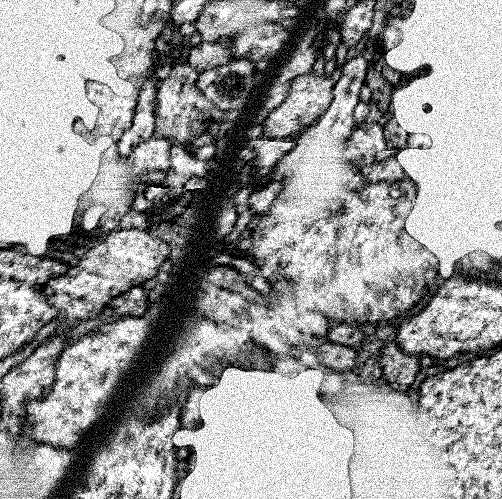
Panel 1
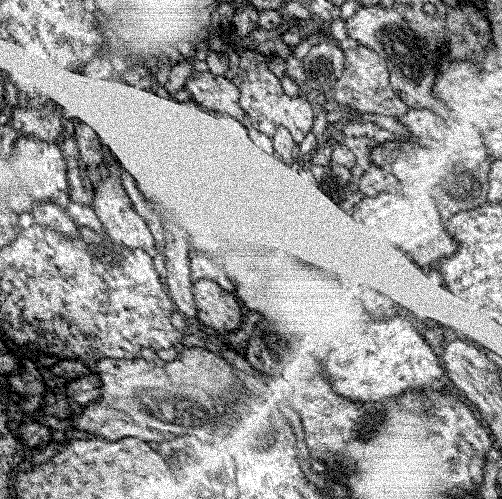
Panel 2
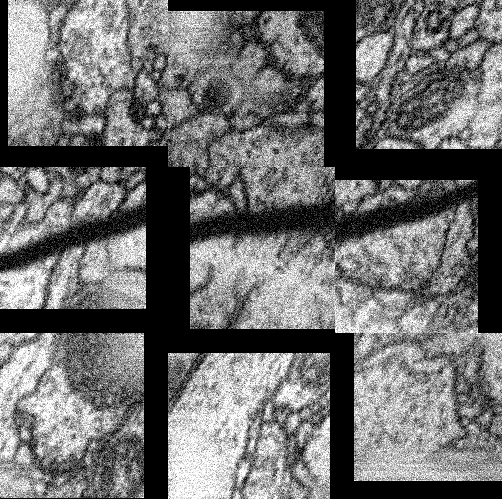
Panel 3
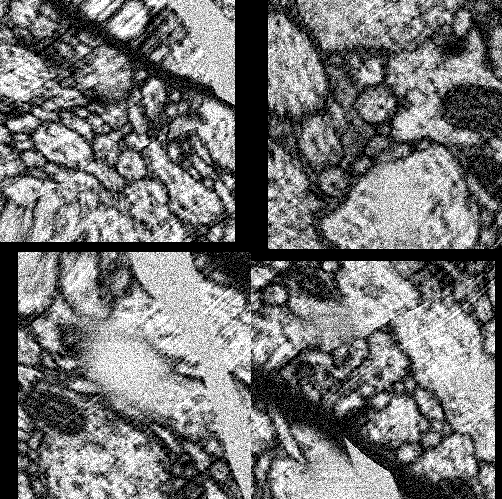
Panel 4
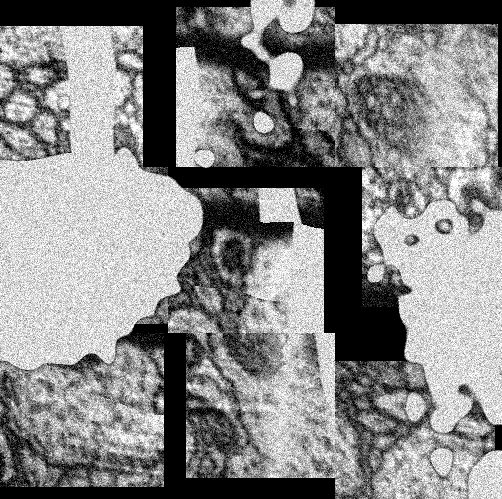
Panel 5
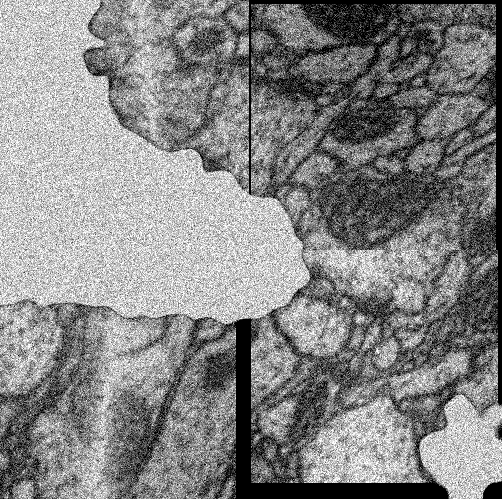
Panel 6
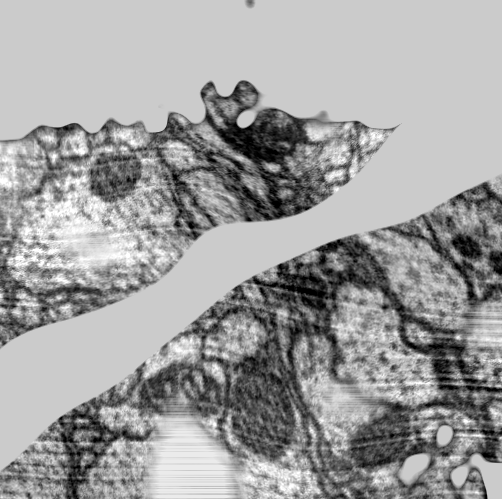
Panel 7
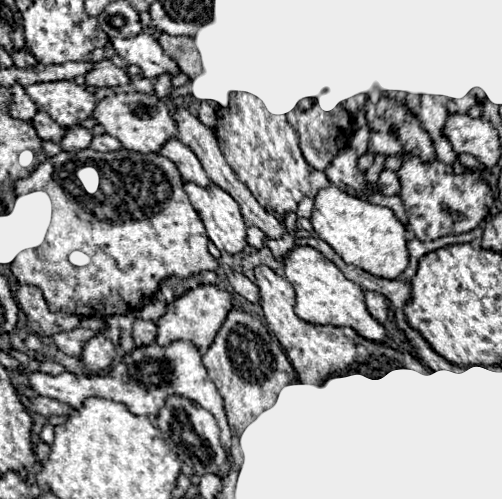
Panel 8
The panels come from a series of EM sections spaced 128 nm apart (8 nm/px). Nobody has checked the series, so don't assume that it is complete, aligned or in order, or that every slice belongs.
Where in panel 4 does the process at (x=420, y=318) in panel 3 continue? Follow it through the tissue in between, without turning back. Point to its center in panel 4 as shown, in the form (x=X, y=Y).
(x=367, y=68)

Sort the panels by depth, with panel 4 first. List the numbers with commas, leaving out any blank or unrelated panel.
4, 1, 2, 7, 5, 8, 6, 3

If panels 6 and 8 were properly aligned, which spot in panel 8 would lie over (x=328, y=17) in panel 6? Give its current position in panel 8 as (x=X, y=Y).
(x=205, y=3)

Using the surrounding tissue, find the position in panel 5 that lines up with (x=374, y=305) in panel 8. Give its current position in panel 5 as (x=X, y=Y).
(x=241, y=85)

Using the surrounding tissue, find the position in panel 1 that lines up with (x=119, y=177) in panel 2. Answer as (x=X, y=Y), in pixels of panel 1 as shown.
(x=375, y=96)

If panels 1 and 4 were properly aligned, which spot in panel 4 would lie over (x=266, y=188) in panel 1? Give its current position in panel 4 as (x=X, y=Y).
(x=192, y=208)

